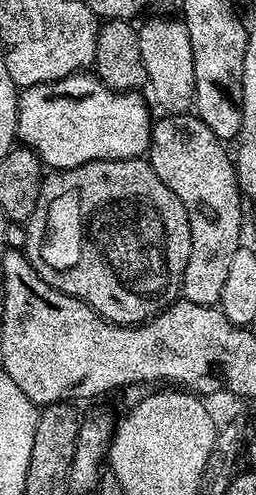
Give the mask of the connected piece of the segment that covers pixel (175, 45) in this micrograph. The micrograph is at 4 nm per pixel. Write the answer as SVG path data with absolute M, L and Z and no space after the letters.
M157 17L139 28L138 42L145 63L149 89L165 113L188 112L194 104L196 73L193 71L193 51L187 25L181 19Z

